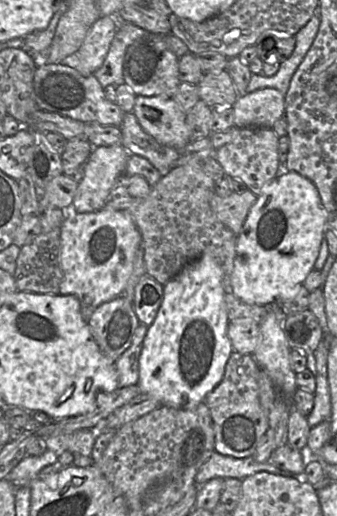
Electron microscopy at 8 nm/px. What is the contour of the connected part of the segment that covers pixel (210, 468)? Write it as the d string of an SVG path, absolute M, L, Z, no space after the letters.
M213 452L207 461L199 468L195 484L198 488L213 478L244 478L254 475L259 471L267 471L277 475L292 476L280 470L270 462L259 463L252 456L235 458Z

